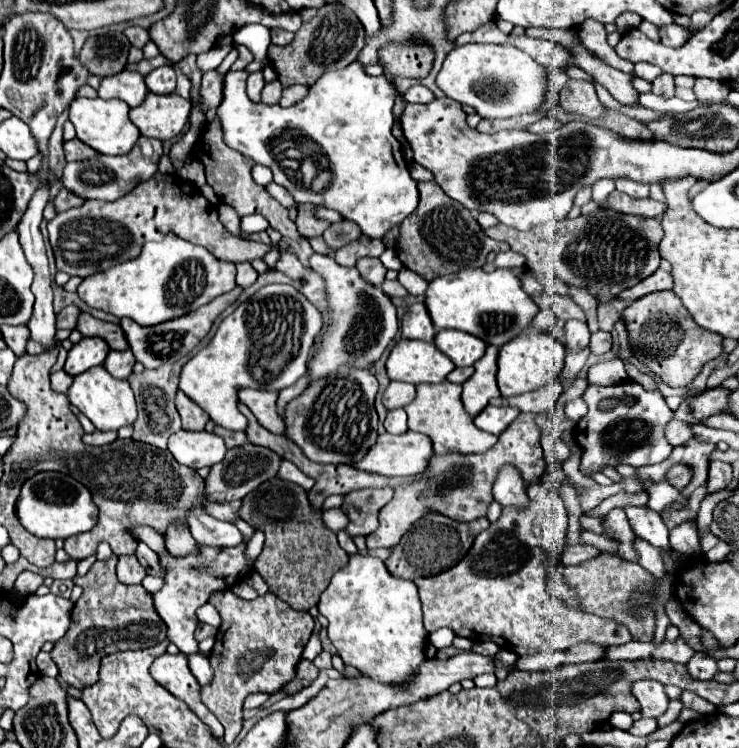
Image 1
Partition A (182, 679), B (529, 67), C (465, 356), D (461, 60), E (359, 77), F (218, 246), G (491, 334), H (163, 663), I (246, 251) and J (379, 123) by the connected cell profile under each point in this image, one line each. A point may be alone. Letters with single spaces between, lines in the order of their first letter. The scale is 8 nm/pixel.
A H
B D
C
E J
F I
G

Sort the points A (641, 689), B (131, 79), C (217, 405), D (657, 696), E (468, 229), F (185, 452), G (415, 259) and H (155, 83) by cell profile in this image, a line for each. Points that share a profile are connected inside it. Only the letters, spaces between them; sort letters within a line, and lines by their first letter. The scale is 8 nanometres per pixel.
A D
B
C
E G
F
H

